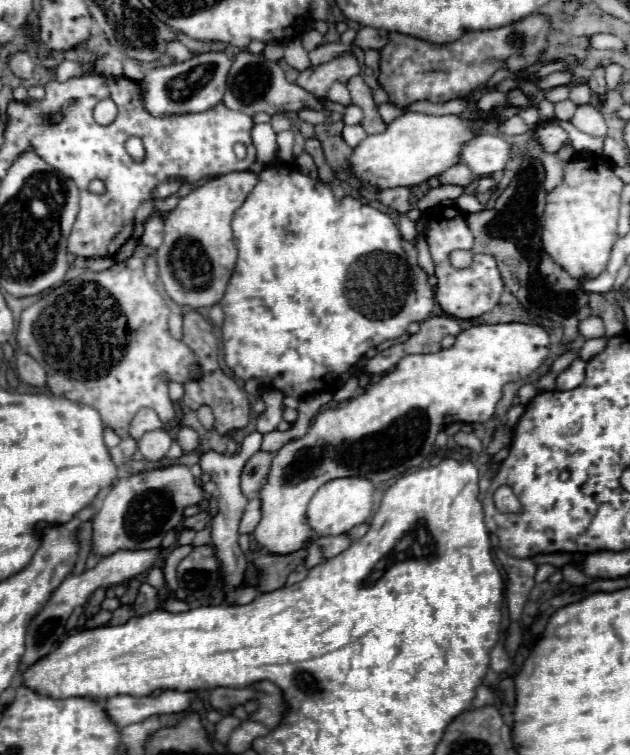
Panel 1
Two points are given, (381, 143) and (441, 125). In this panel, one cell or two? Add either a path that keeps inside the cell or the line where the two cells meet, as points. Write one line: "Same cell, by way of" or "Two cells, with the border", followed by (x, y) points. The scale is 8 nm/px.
Same cell, by way of (411, 141)

